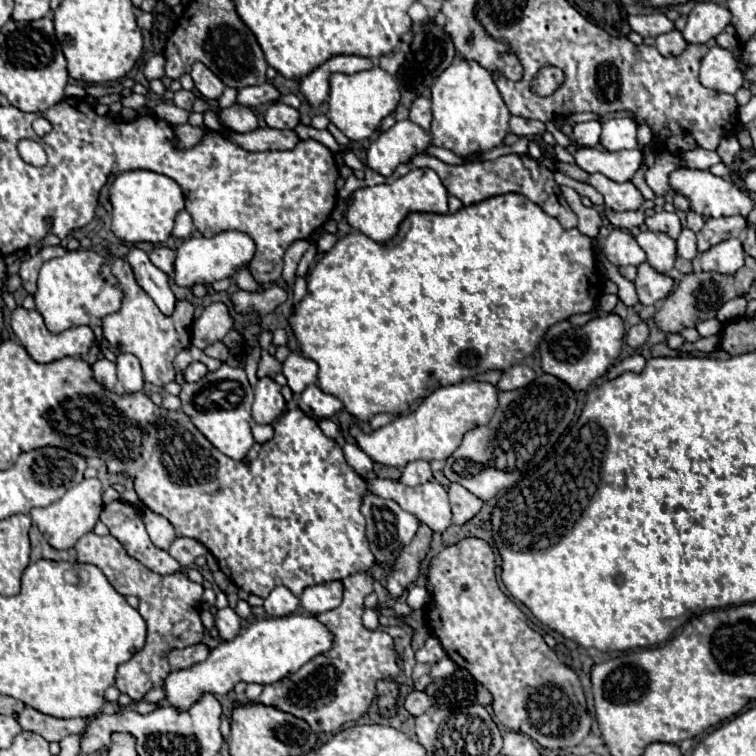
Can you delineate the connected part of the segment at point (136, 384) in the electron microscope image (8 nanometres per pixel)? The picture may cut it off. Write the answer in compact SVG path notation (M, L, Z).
M118 354L118 380L124 392L134 394L140 392L144 386L144 374L140 368L140 360L134 354Z

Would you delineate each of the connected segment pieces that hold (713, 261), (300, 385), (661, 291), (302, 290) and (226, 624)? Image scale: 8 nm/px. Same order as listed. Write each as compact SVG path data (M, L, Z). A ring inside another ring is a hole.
M736 238L724 240L700 254L700 268L704 272L736 274L742 266L744 266L744 250L742 242Z
M292 352L286 360L284 360L284 368L282 374L288 380L288 386L294 394L302 394L302 390L310 384L316 382L316 374L318 374L318 364L314 360L304 358L300 352Z
M646 262L638 266L638 276L634 280L634 288L642 304L658 304L672 292L672 278L652 270Z
M300 277L296 279L294 286L292 287L293 292L293 299L294 305L298 304L300 300L306 295L307 293L307 278Z
M222 608L222 610L216 610L216 626L220 630L220 638L228 640L228 638L234 638L238 632L240 632L240 624L242 624L242 618L230 608Z

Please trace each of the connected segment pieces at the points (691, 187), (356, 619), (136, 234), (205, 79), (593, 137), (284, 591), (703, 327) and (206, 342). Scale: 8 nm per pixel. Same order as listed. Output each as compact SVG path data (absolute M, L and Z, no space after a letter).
M680 166L680 168L676 168L668 174L668 184L670 184L670 190L674 194L682 194L682 196L688 198L690 208L694 212L698 212L706 218L708 216L718 218L718 216L724 216L724 214L744 214L744 216L748 216L750 210L754 208L754 202L750 200L750 196L744 190L734 186L730 180L714 176L710 170L694 170L694 168Z
M366 570L356 572L344 578L342 584L342 604L332 612L314 616L330 630L332 648L306 662L298 672L282 678L280 682L264 686L262 694L256 700L258 704L274 706L282 712L306 720L314 732L336 732L346 722L358 720L376 698L376 682L394 678L400 672L392 638L384 630L370 632L360 624L364 612L364 596L374 590L372 576Z
M130 170L114 178L110 186L112 202L112 232L126 242L166 242L174 228L174 218L184 210L184 196L180 186L158 172L152 170Z
M196 62L196 64L192 66L190 76L192 76L194 84L196 84L196 90L198 90L206 100L216 100L216 98L220 98L222 92L224 92L224 88L226 88L226 86L222 84L222 80L220 80L210 68L206 68L202 62Z
M584 122L576 124L572 132L572 146L568 148L570 154L576 152L578 146L596 146L600 140L600 122Z
M276 586L264 600L264 610L268 612L268 616L292 614L298 610L298 606L300 606L300 600L286 586Z
M706 320L706 322L700 322L696 328L698 328L700 336L712 336L722 330L722 322L720 320Z
M222 302L204 308L202 316L192 324L192 344L200 350L222 340L232 330L232 318Z

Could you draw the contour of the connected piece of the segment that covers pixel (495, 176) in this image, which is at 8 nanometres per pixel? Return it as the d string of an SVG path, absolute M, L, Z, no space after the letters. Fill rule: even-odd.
M418 154L418 156L414 156L412 166L432 168L440 176L440 180L444 182L446 190L452 196L456 196L458 200L462 200L464 206L482 202L484 198L492 198L498 194L516 192L516 194L524 194L528 200L538 204L546 214L554 216L562 224L562 228L566 228L566 230L576 228L576 214L566 204L560 186L554 182L554 174L544 164L540 164L538 160L530 158L528 154L522 154L522 156L520 154L506 154L506 156L500 156L498 160L468 162L468 164L446 164L434 156Z

